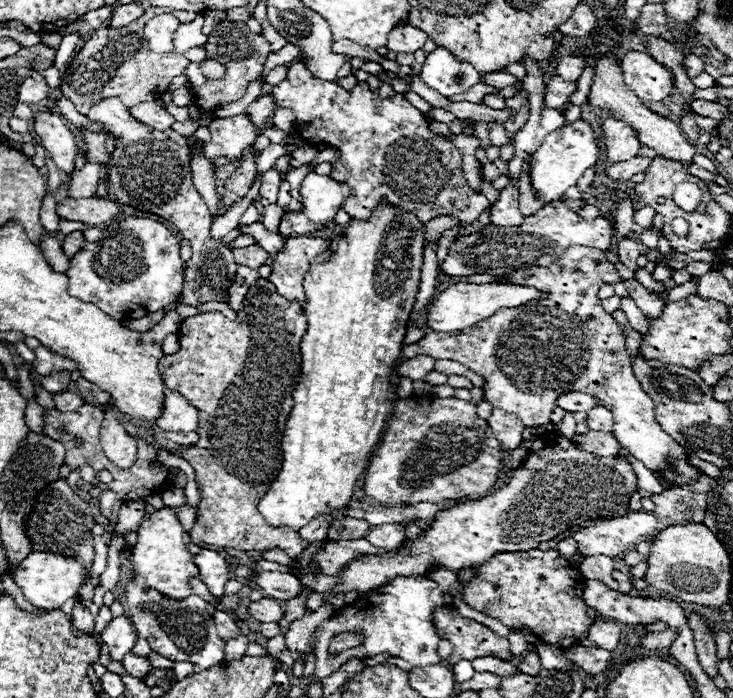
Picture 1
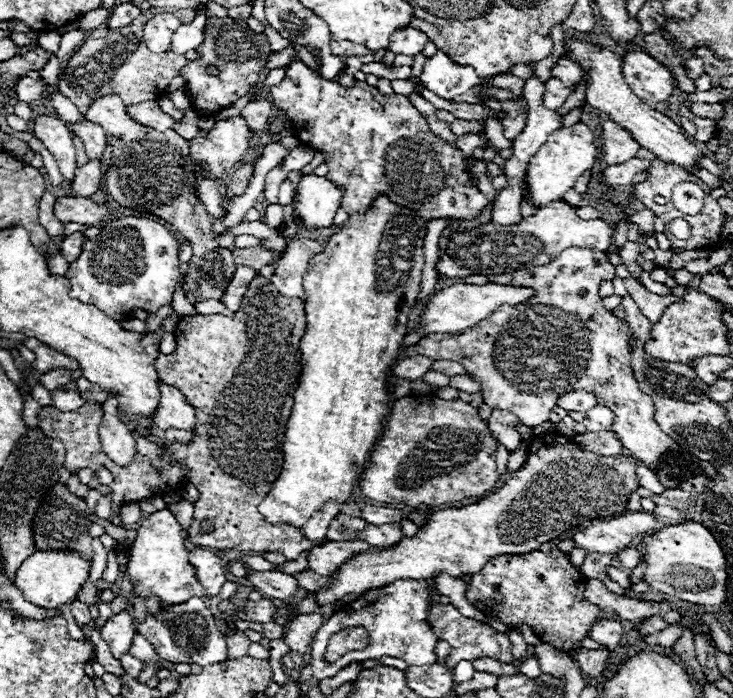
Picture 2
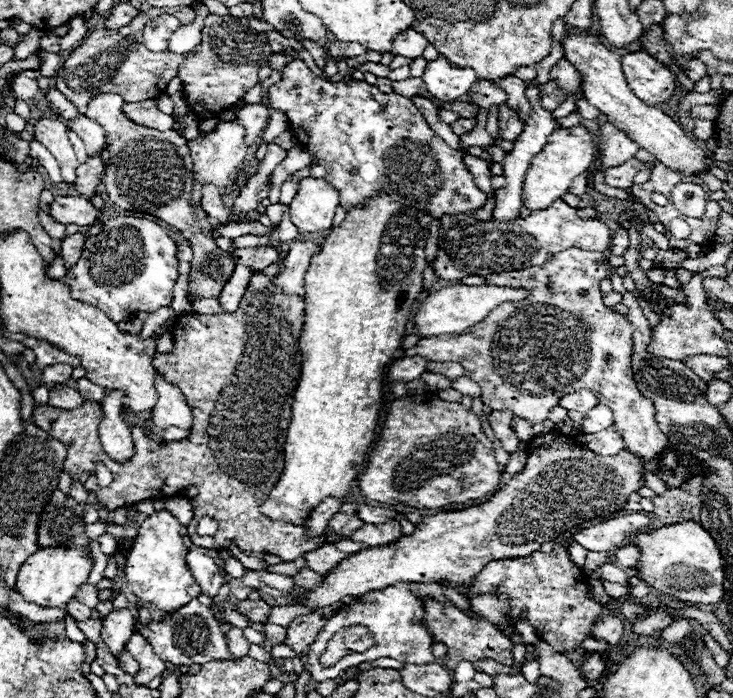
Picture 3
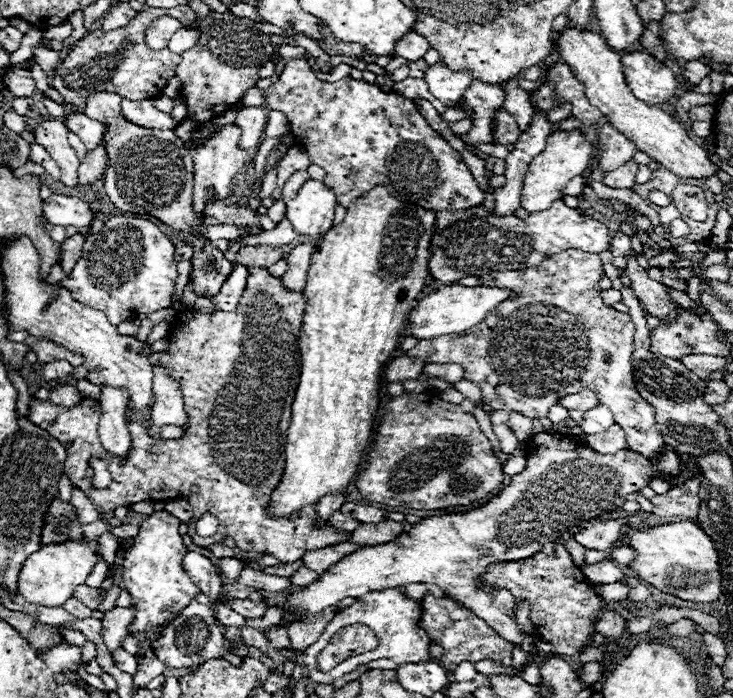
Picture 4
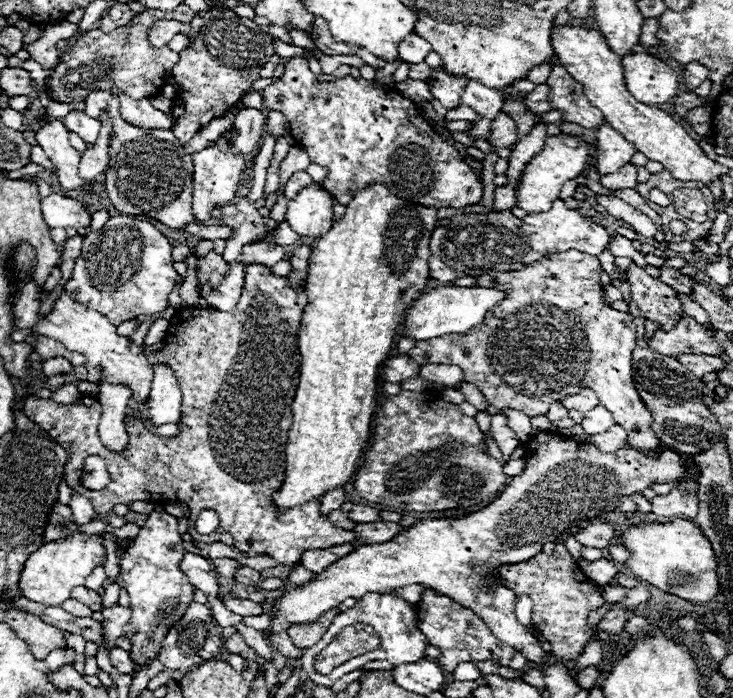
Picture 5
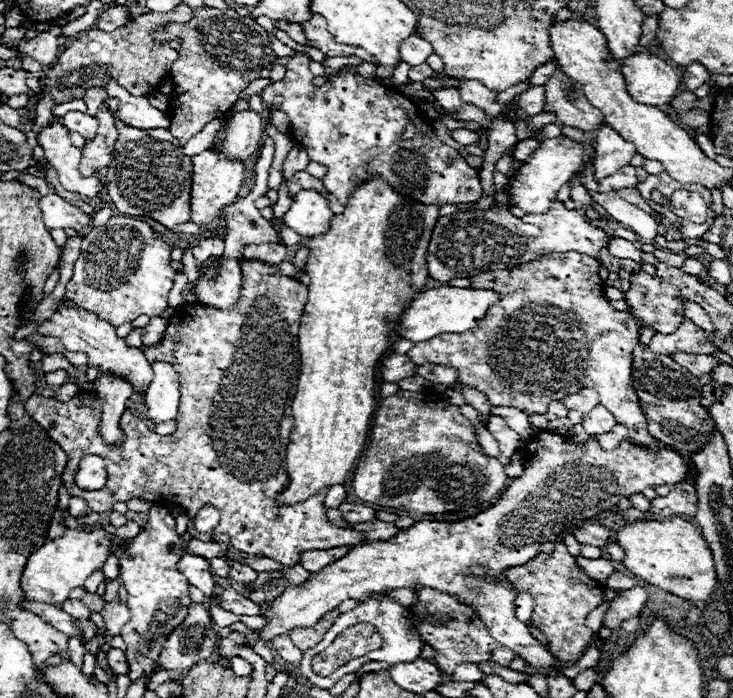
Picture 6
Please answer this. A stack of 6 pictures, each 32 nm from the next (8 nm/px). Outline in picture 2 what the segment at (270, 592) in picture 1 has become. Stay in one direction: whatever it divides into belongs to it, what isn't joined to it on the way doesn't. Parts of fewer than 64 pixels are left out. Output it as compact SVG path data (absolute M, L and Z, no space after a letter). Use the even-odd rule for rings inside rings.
M250 572L244 578L244 584L258 588L268 598L280 598L280 600L292 598L300 588L294 576L282 572Z

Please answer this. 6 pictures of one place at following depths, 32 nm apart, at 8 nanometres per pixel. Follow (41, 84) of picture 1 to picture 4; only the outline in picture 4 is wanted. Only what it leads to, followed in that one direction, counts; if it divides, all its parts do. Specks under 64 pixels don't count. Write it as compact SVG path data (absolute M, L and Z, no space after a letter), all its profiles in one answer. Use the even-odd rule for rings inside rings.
M8 70L4 84L16 98L32 98L36 92L36 82L30 70Z

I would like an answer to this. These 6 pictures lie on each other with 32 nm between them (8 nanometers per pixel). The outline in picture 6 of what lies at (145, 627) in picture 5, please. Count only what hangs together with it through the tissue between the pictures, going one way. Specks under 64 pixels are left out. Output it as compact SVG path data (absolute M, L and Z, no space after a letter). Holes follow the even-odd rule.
M152 506L150 518L144 530L132 540L124 558L120 558L120 580L128 590L128 608L132 612L130 622L122 628L122 638L128 644L126 658L130 664L130 680L150 672L154 662L160 658L168 634L184 620L190 606L188 580L176 570L178 558L182 558L184 540L176 532L176 520L164 506Z

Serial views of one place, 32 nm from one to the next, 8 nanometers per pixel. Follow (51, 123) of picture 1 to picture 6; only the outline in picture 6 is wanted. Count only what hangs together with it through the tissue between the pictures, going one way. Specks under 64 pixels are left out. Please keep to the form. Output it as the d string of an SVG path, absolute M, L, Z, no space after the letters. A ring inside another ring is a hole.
M56 120L50 126L38 132L38 144L44 148L46 158L58 174L58 182L68 192L80 192L84 196L98 196L104 186L98 178L82 178L80 176L80 158L82 152L70 144L68 130Z

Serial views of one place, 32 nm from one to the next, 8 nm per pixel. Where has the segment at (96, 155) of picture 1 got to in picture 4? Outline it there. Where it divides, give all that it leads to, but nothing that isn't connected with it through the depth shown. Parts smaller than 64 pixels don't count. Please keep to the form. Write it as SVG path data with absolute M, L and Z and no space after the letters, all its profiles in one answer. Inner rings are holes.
M76 112L74 116L66 118L66 126L76 132L80 136L80 140L86 144L86 150L94 150L100 142L102 142L102 134L104 134L104 126L98 120L88 118L86 114Z

